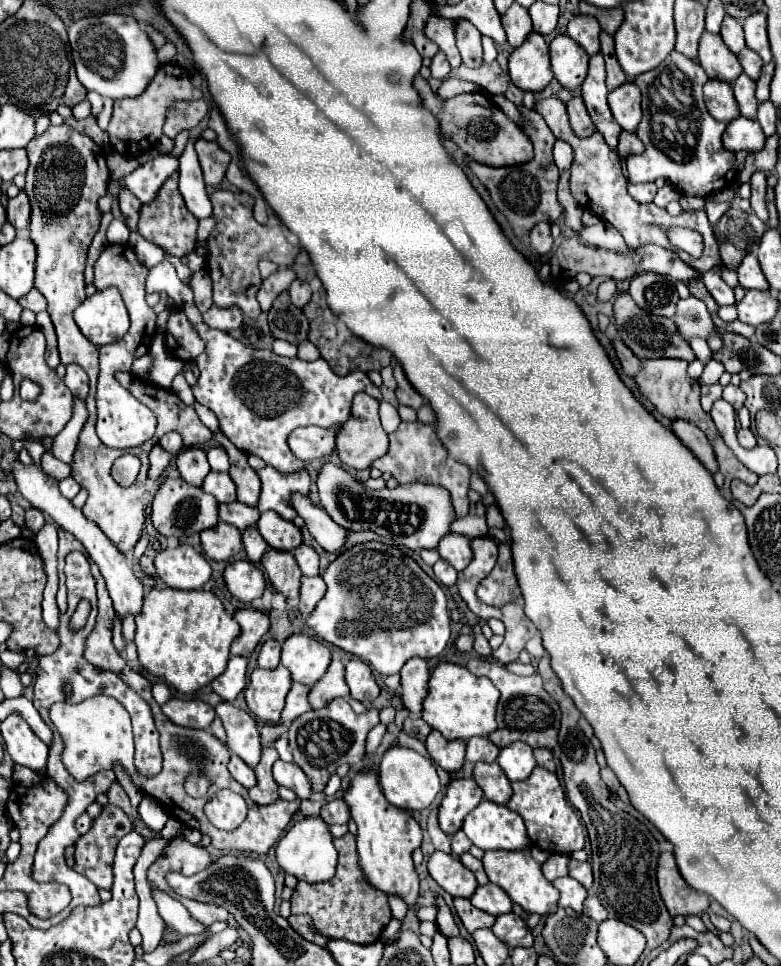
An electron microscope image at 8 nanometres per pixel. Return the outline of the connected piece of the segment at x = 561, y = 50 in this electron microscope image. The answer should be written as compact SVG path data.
M556 36L550 42L550 60L554 78L562 88L576 90L582 86L588 70L588 54L570 36Z

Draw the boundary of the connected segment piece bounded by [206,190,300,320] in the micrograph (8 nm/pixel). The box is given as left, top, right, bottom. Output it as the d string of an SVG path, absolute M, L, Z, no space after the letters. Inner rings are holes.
M219 190L210 194L210 202L214 206L212 218L216 218L216 226L210 232L210 238L206 240L208 242L207 265L209 267L207 270L213 282L213 303L218 308L240 308L246 318L256 320L262 312L256 298L260 284L262 284L262 278L258 272L258 262L270 260L270 262L282 264L282 268L286 268L294 262L300 248L290 244L284 238L282 228L268 228L254 220L252 212L255 200L248 193Z

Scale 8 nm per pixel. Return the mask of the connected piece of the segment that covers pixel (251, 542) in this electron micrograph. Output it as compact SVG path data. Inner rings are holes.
M254 526L254 528L246 528L246 530L242 532L242 544L244 544L244 550L246 550L246 554L248 554L248 558L250 558L252 562L260 562L262 554L264 554L266 548L268 548L266 540L260 536L260 532L258 532L256 526Z

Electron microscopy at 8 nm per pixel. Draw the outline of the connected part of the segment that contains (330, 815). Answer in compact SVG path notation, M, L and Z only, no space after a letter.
M328 800L322 810L320 810L320 816L324 816L324 820L328 824L348 824L350 820L350 812L348 812L348 806L344 804L344 800Z

